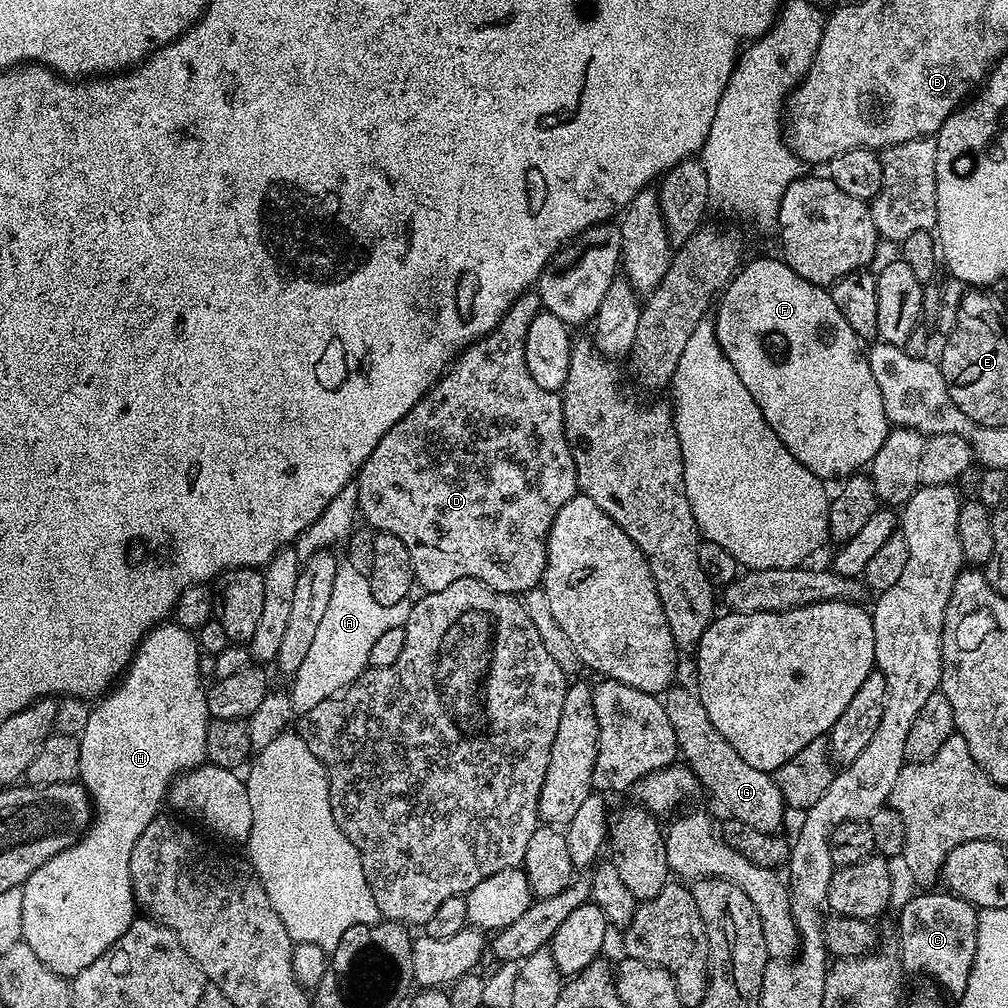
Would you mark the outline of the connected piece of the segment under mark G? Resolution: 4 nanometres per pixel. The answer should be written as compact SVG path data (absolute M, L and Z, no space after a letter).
M673 686L662 696L666 718L670 718L674 726L676 747L683 763L695 774L706 792L708 788L709 794L728 811L731 819L746 822L746 826L754 826L754 830L779 833L786 813L782 790L778 790L775 779L769 773L750 766L750 762L746 762L746 758L742 758L742 754L738 754L738 750L734 750L722 734L718 734L699 695L688 688Z

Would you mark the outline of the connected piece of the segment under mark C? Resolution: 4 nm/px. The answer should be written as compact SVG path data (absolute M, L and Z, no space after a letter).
M928 890L900 912L900 965L905 973L921 972L937 980L953 998L966 990L978 946L978 909L975 904L947 890Z

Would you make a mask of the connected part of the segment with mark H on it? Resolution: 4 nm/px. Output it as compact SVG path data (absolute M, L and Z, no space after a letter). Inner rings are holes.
M174 622L155 625L144 635L144 639L136 647L131 662L128 663L124 675L119 677L115 687L105 692L103 696L99 697L98 702L91 705L92 713L86 722L86 730L82 730L82 734L78 738L80 741L80 774L78 780L88 792L90 803L94 809L94 819L76 843L66 850L62 850L62 854L54 854L54 858L50 858L50 862L38 866L38 870L34 870L34 874L30 874L30 878L24 881L22 885L23 943L28 944L30 950L34 950L34 954L38 954L38 958L42 958L42 962L46 962L46 966L50 966L50 970L54 970L54 974L71 978L77 976L82 970L86 970L86 966L90 966L90 962L94 962L94 958L101 956L114 942L118 942L118 938L122 938L122 934L126 934L126 930L137 915L138 905L136 895L132 893L132 879L130 878L130 854L134 850L134 842L138 842L142 830L146 830L146 826L150 826L150 822L161 815L160 803L165 803L168 790L177 775L199 768L206 760L206 730L210 717L208 715L206 684L200 674L201 655L200 645L196 643L196 637L193 633L186 631Z

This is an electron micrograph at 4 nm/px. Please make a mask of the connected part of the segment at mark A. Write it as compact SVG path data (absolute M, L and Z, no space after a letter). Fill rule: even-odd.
M341 563L334 574L334 590L330 593L326 614L314 633L314 643L310 645L306 658L302 658L302 666L298 666L296 675L290 680L293 713L314 710L318 702L326 702L326 698L335 696L354 683L368 668L374 641L386 634L386 630L403 628L412 605L413 601L406 599L394 606L382 606L370 590L368 577L358 574L354 566Z

